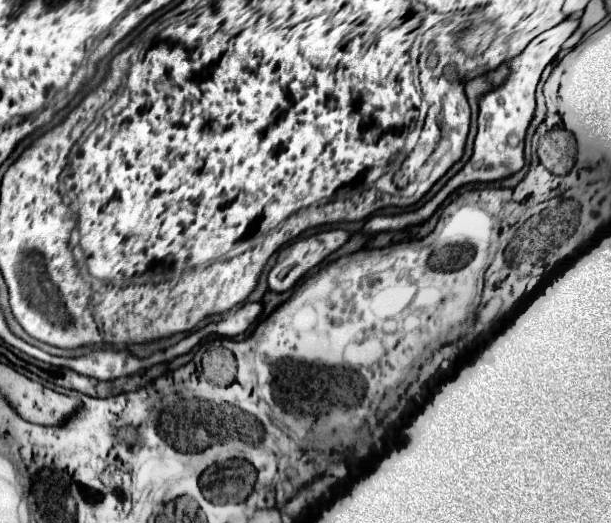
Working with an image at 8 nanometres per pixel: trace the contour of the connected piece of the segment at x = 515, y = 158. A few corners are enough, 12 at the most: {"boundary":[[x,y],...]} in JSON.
{"boundary":[[580,19],[540,33],[480,97],[468,163],[420,209],[374,215],[366,233],[422,223],[460,185],[524,165],[540,75]]}

